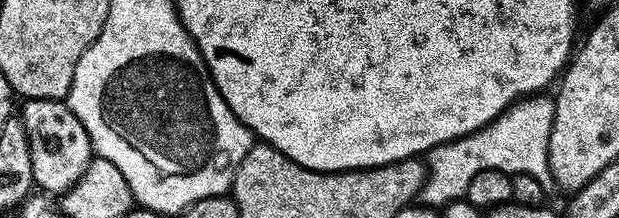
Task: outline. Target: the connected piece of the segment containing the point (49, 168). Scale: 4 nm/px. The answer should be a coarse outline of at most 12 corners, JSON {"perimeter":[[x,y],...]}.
{"perimeter":[[63,100],[22,103],[33,183],[62,195],[93,147]]}

